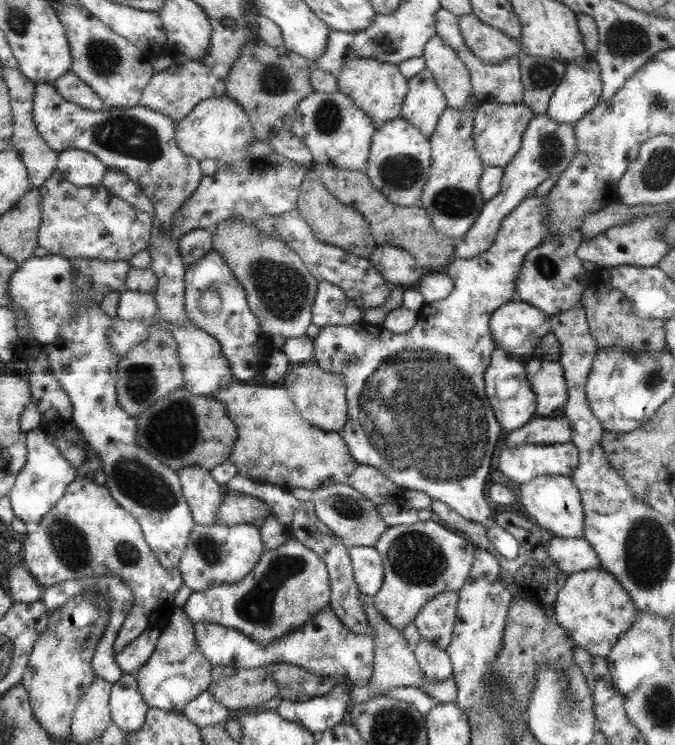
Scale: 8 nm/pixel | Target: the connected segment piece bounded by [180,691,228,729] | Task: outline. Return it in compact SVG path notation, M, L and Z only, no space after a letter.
M207 691L202 692L194 701L189 702L180 712L200 729L226 723L226 718L228 718L228 709Z

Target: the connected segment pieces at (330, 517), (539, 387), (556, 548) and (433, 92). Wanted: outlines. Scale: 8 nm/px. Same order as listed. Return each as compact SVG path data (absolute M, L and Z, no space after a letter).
M334 483L321 486L316 490L291 489L290 491L299 501L311 502L317 518L336 536L339 536L344 546L348 548L354 546L374 547L378 537L388 528L380 516L377 505L347 484Z
M528 359L526 366L527 379L531 389L537 398L536 416L544 418L556 418L565 416L563 411L568 400L567 380L564 376L564 369L559 361L547 359Z
M551 538L547 542L546 555L558 565L560 572L573 576L588 569L600 568L600 559L584 538Z
M422 70L408 82L408 95L402 103L401 114L404 120L418 128L426 137L437 129L439 118L447 109L442 89L434 82L430 70Z

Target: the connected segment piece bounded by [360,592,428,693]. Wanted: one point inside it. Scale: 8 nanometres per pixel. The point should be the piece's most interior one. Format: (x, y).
(395, 664)

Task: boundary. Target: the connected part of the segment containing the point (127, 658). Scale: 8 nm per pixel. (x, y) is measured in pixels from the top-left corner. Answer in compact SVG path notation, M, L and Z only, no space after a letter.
M156 626L145 630L124 648L117 650L115 661L122 669L123 674L134 674L141 666L146 664L154 652L161 630Z

